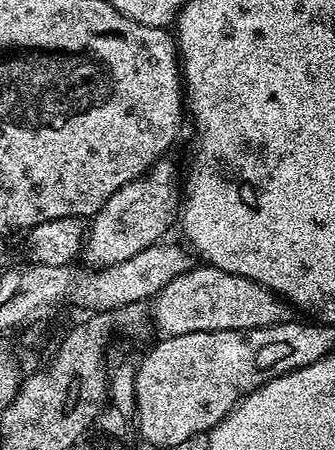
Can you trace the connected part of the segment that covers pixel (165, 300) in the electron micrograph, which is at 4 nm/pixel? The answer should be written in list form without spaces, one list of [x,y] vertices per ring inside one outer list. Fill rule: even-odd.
[[[193,265],[179,277],[172,279],[151,300],[151,323],[161,330],[162,336],[182,335],[183,333],[203,333],[204,331],[250,331],[263,329],[276,323],[288,323],[294,318],[295,311],[281,296],[268,291],[263,285],[242,275],[227,273],[218,267]]]

